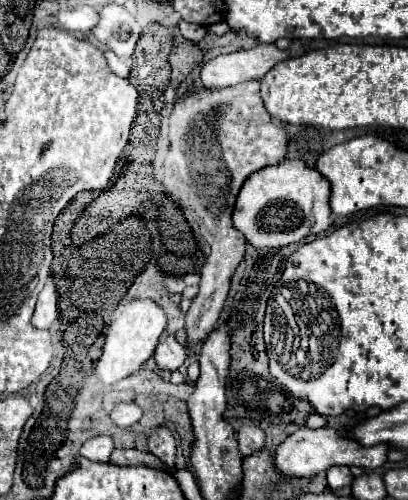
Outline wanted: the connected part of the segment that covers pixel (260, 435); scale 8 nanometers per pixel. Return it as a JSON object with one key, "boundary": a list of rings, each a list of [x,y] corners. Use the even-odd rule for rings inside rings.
{"boundary":[[[243,424],[239,430],[237,430],[237,444],[239,444],[239,452],[243,456],[249,456],[257,450],[263,448],[265,444],[265,432],[259,428],[259,426],[247,426]]]}

